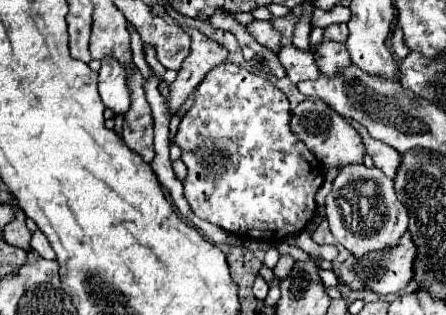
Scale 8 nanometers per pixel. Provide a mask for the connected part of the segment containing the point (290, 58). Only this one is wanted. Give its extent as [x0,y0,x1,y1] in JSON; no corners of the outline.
[278,45,320,83]

